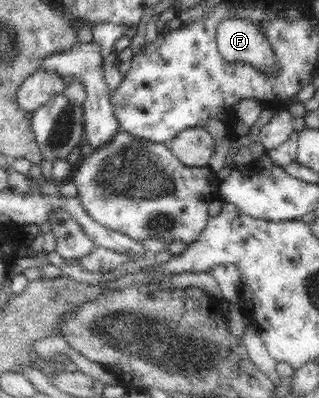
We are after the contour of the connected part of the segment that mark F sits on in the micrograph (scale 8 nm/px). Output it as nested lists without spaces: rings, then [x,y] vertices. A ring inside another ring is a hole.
[[[225,18],[216,32],[218,50],[225,61],[253,65],[267,75],[276,73],[275,53],[257,24],[241,18]]]

